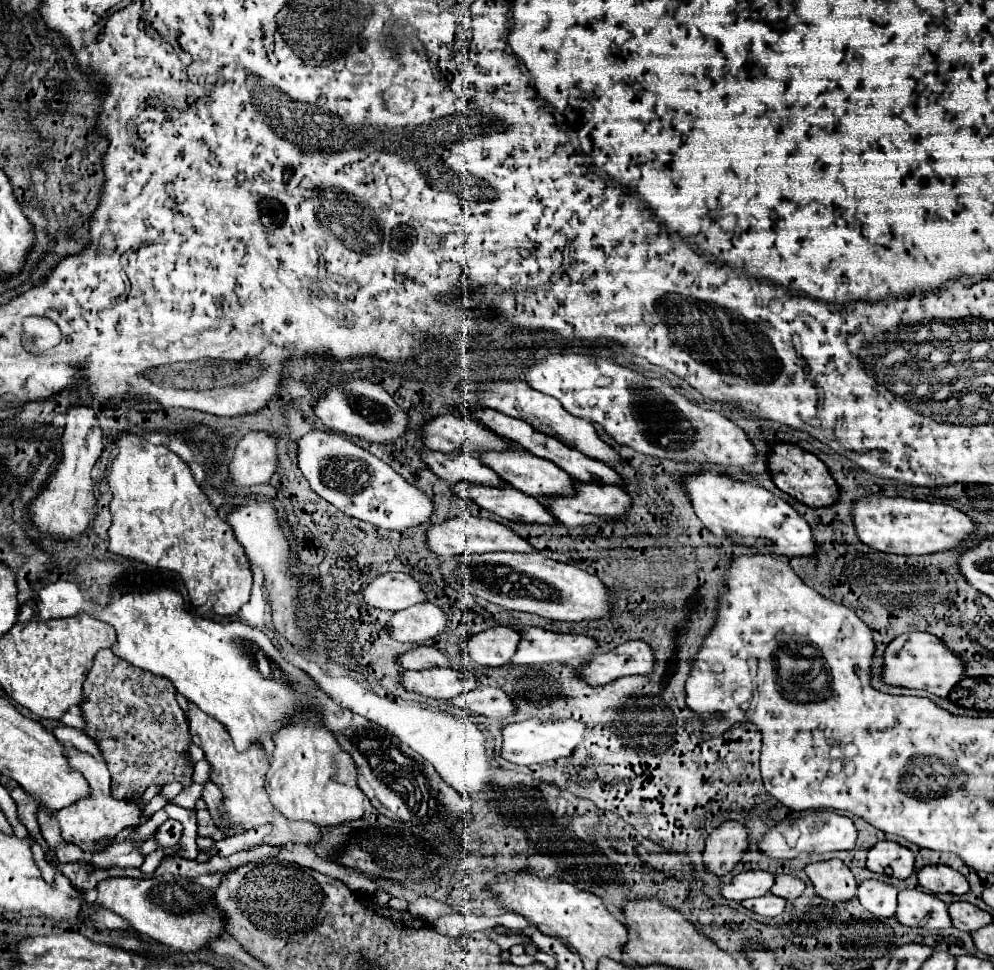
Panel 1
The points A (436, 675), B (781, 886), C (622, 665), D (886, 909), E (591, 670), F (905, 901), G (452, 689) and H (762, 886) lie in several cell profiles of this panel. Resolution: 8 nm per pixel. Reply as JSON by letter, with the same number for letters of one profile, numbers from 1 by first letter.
{"A":1,"B":2,"C":3,"D":4,"E":3,"F":5,"G":1,"H":6}

